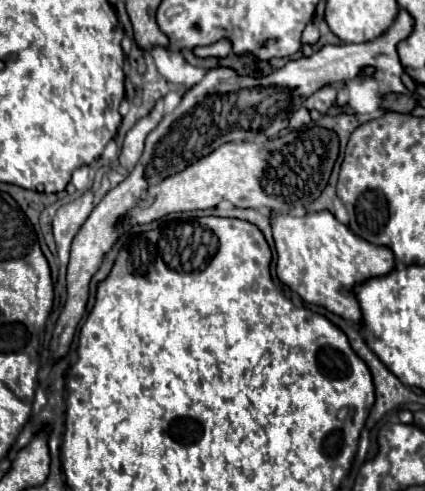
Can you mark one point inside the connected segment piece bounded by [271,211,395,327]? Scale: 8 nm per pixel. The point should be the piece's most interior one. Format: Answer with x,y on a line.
319,258

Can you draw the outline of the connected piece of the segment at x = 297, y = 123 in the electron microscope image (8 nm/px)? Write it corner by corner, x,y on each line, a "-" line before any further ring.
301,107
299,111
295,111
295,113
291,115
291,119
289,119
289,127
293,127
293,129
301,129
301,127
307,127
307,125
311,125
311,115
309,115
309,111
307,111
305,107

